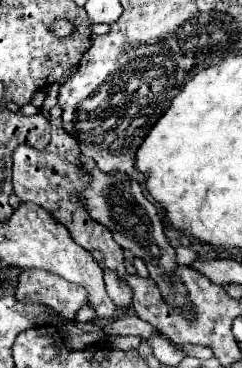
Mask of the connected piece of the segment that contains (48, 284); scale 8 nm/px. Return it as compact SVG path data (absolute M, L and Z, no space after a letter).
M26 269L20 273L16 299L46 305L68 321L74 321L78 309L88 305L88 293L82 285L68 283L66 279L42 269Z

